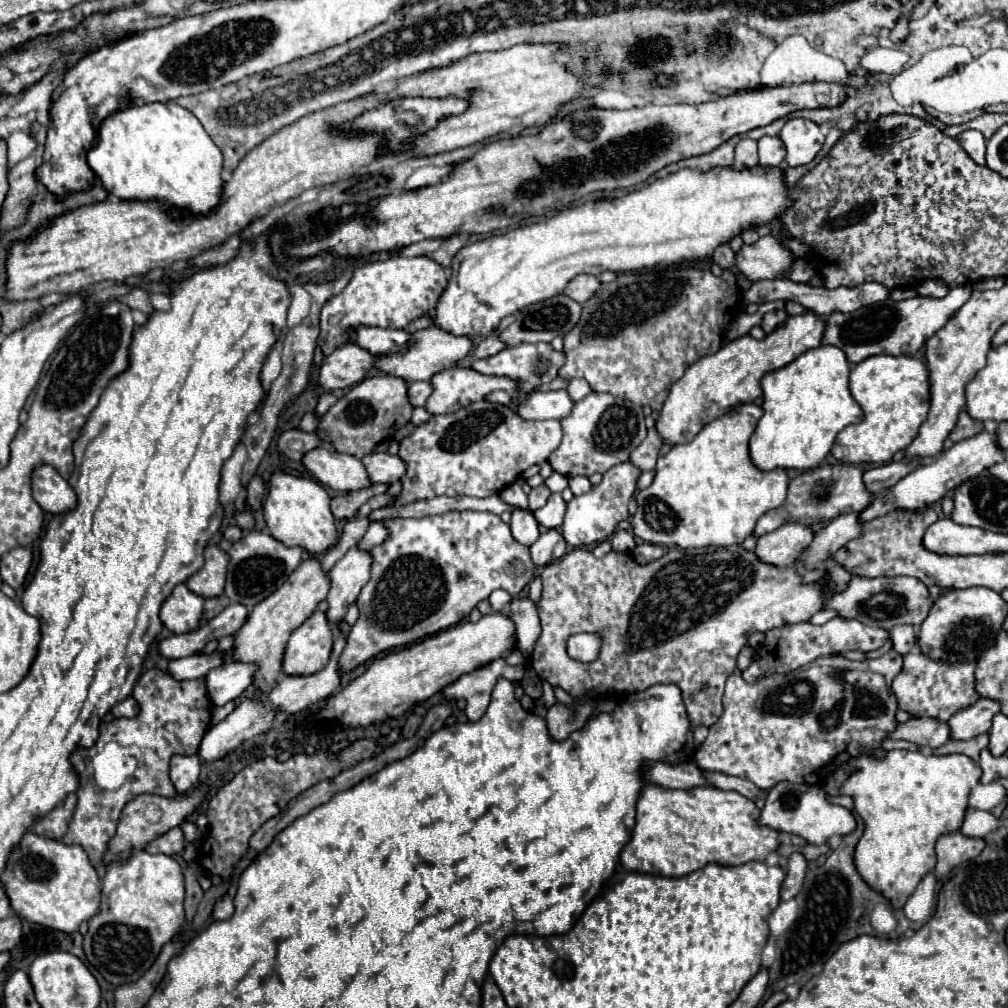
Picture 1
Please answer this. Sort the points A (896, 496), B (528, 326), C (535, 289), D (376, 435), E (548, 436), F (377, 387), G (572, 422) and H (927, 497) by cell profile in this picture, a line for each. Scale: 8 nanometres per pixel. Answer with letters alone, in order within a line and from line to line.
A H
B
C
D F
E
G

